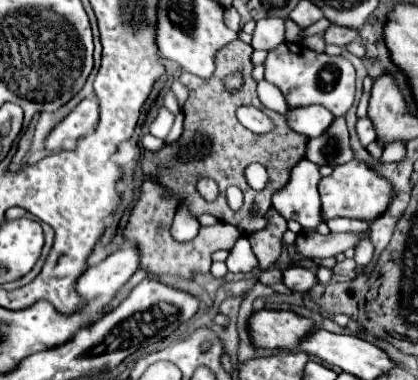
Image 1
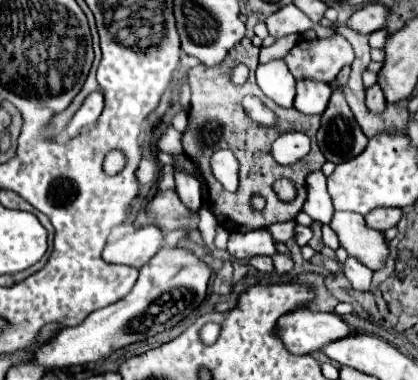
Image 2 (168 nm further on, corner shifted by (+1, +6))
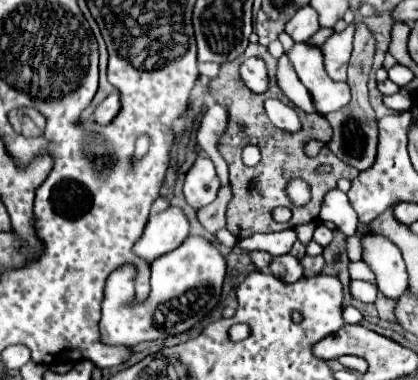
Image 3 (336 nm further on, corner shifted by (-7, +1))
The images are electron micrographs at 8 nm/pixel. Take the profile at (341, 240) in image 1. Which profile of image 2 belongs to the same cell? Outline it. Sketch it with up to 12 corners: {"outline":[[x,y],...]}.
{"outline":[[374,209],[366,223],[378,231],[394,227],[402,209]]}

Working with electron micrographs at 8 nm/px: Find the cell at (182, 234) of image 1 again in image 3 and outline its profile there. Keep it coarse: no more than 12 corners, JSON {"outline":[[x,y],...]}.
{"outline":[[210,158],[186,172],[188,204],[214,202],[220,188]]}

